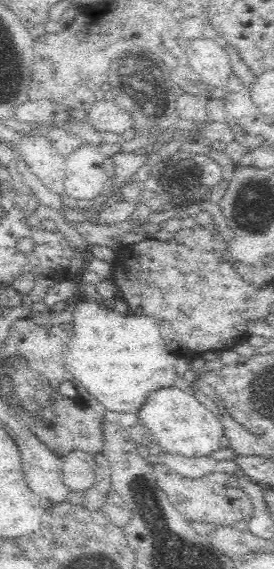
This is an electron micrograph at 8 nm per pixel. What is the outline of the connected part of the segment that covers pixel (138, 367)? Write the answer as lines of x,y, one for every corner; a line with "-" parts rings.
90,302
77,304
71,313
73,334
61,354
63,367
101,406
113,412
138,412
151,390
173,385
180,363
167,350
153,318
123,316

